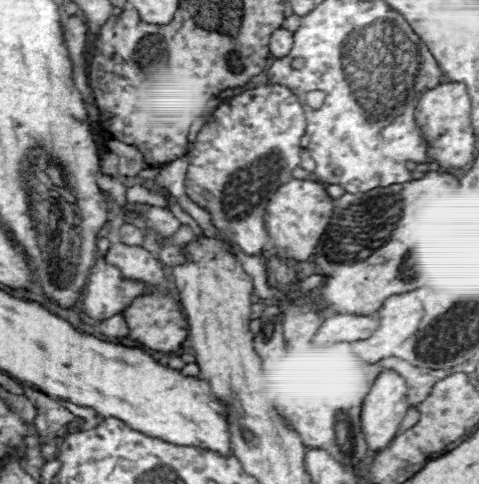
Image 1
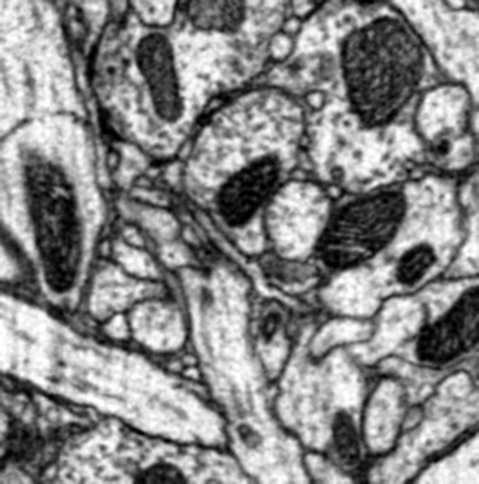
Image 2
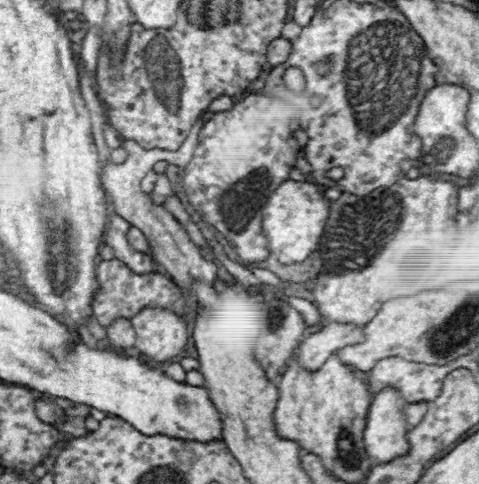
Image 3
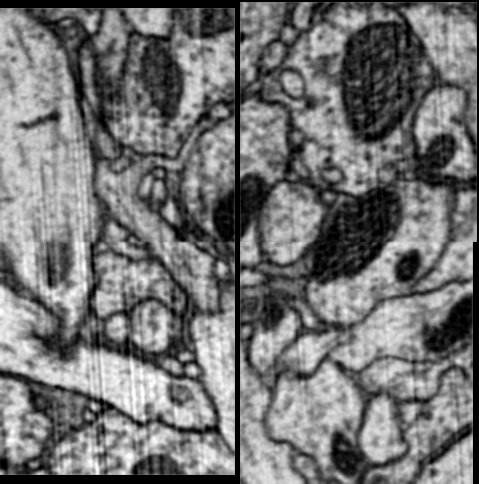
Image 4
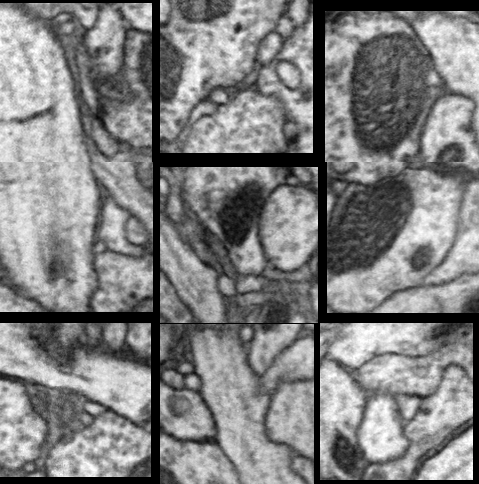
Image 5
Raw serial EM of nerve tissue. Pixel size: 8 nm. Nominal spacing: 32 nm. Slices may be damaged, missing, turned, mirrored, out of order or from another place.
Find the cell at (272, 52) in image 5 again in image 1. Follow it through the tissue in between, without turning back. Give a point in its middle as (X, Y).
(281, 44)

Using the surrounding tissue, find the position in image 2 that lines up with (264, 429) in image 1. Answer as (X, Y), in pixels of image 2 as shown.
(264, 429)

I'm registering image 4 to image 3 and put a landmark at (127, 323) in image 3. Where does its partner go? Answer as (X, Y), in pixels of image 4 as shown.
(122, 314)

